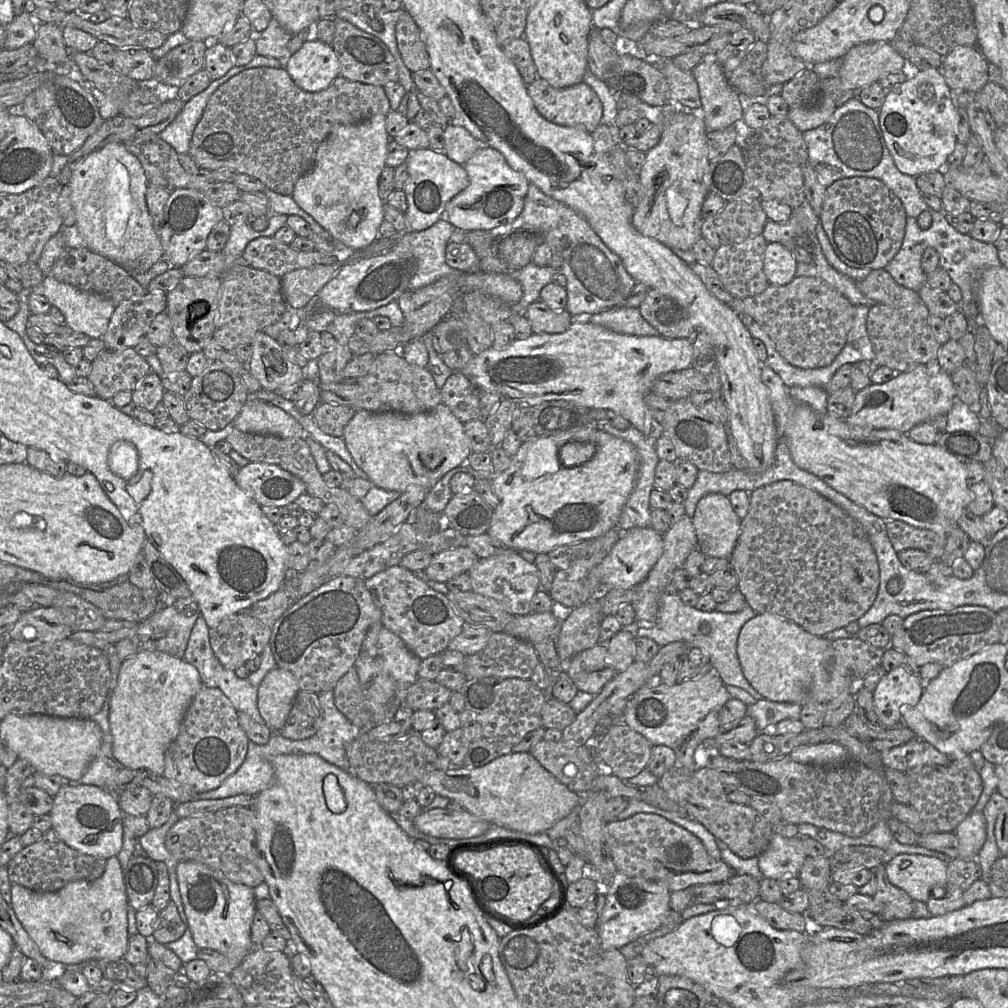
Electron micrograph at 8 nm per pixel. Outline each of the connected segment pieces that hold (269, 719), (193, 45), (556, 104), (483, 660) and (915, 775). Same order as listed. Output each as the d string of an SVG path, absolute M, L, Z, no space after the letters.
M280 667L269 671L262 680L258 688L257 706L265 724L273 732L283 728L299 691L295 676Z
M188 41L175 47L157 60L155 81L169 86L180 86L188 77L204 68L204 41Z
M544 79L527 85L527 92L537 111L548 121L561 126L583 127L592 134L601 124L603 105L595 91L584 81L566 88L554 88Z
M493 632L485 648L465 657L463 674L466 679L530 679L539 662L530 642L504 632Z
M928 765L905 774L911 791L909 804L922 819L933 822L941 832L954 832L972 812L983 791L980 773L975 768L959 770L944 765Z

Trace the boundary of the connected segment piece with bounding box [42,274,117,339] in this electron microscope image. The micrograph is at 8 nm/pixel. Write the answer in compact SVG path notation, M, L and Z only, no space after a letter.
M45 274L44 296L65 317L65 324L91 339L102 338L117 304L108 298L81 290Z

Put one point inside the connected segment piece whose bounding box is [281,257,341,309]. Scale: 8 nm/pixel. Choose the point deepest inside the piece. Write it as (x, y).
(300, 286)

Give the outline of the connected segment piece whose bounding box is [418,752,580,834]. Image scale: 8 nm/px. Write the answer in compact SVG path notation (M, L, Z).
M529 752L500 756L478 768L436 769L423 776L418 786L456 801L490 824L526 834L546 832L580 804L579 795L558 781Z

